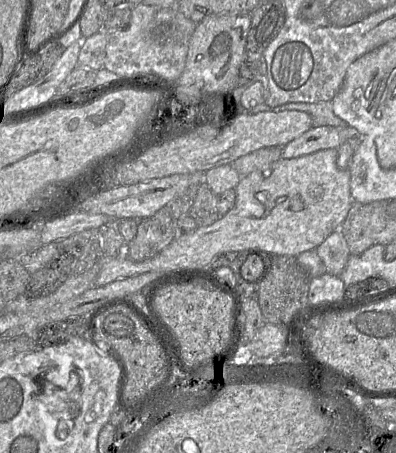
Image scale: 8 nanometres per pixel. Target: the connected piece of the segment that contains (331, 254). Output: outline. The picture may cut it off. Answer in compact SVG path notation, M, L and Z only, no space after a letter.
M341 229L331 233L316 249L327 273L339 276L351 254Z

